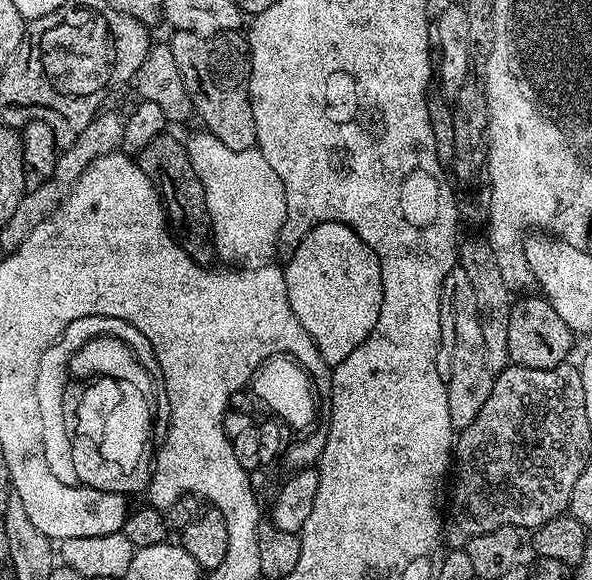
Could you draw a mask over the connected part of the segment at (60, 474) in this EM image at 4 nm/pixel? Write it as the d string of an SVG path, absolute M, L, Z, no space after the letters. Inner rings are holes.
M93 313L83 318L71 318L66 326L60 331L60 335L56 335L56 339L52 342L49 349L44 350L42 358L38 364L38 374L36 375L36 403L40 411L40 419L42 426L40 427L40 448L41 455L46 461L46 467L50 476L58 481L63 487L71 487L73 489L82 489L80 483L76 483L75 466L72 464L70 457L70 424L64 423L61 419L56 419L56 410L58 405L64 399L56 399L54 393L54 385L62 381L62 373L64 369L64 359L68 357L70 363L74 365L74 359L80 355L80 351L88 351L92 348L92 343L96 341L104 341L102 335L112 333L114 337L122 337L124 339L124 347L134 347L136 353L142 357L142 363L154 373L158 375L160 365L157 362L157 350L154 350L153 342L144 341L144 333L129 322L129 318L111 318L106 315ZM56 447L66 447L68 453L56 453Z

